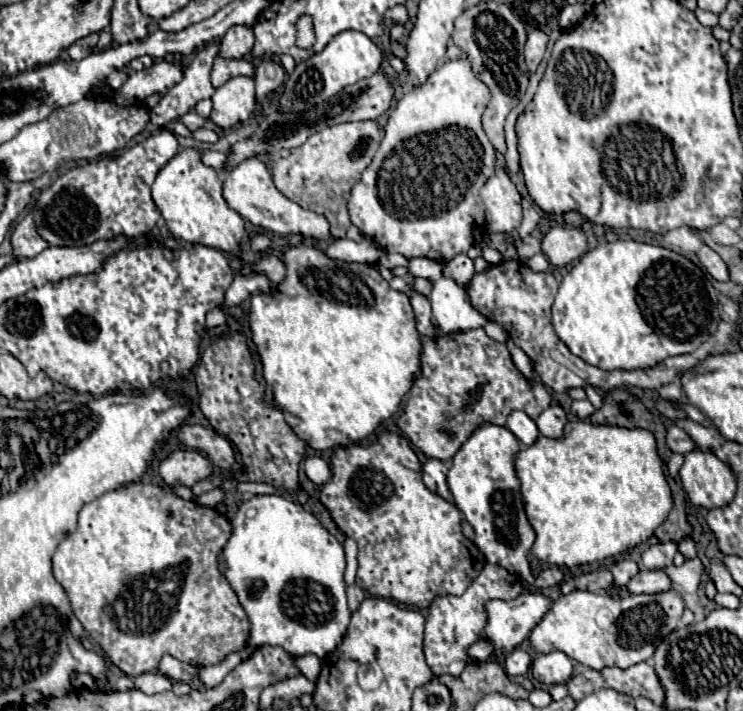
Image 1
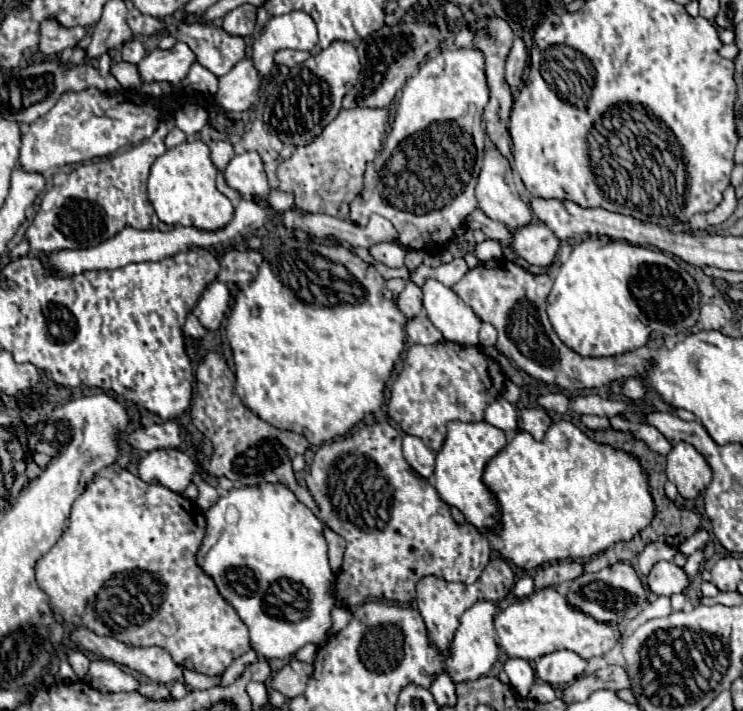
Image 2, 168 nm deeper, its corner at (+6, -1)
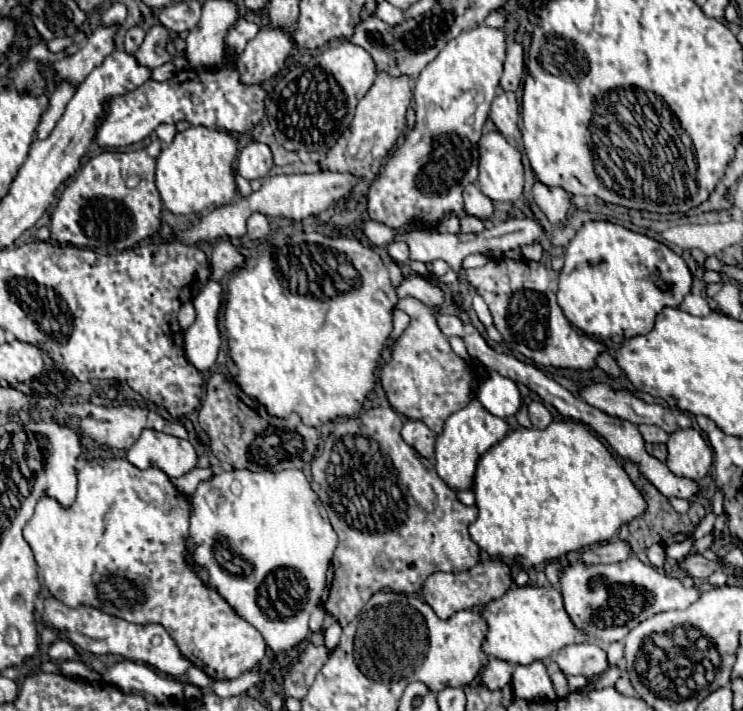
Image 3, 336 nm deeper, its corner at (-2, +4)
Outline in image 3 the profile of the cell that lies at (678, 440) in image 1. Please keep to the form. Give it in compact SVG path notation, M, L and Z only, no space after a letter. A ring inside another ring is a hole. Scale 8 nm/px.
M638 425L638 431L646 443L666 443L668 441L668 433L656 425Z

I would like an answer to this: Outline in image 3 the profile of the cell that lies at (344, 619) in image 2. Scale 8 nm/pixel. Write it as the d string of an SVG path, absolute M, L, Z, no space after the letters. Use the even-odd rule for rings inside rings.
M332 623L328 629L326 629L326 633L324 633L324 637L326 637L326 647L328 649L334 649L336 645L338 645L338 641L340 641L340 635L342 635L342 627L338 625L338 623Z

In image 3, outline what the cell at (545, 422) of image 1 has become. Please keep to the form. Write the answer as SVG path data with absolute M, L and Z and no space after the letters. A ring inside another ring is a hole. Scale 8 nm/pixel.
M532 401L532 403L528 405L528 417L530 417L532 425L538 427L538 429L544 429L544 427L552 421L552 415L550 415L550 411L544 407L542 401Z

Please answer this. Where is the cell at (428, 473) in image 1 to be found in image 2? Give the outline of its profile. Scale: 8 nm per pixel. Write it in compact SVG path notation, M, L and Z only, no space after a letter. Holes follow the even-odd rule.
M404 436L404 458L406 462L422 476L430 478L434 474L434 452L424 446L424 442L416 436Z

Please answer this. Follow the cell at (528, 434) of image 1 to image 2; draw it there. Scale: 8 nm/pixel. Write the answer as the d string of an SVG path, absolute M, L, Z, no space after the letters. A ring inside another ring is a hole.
M500 396L486 408L486 422L504 432L516 432L518 430L518 412L506 398Z

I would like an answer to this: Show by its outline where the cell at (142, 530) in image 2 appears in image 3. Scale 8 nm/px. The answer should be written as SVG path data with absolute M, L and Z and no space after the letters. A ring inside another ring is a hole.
M94 457L94 459L88 459L84 463L80 463L78 467L78 495L76 495L76 501L70 505L70 507L62 507L56 499L50 499L48 495L44 495L38 503L36 503L36 509L34 509L34 515L32 519L26 523L24 527L24 539L26 543L30 545L34 557L36 557L36 563L38 563L38 571L40 571L40 577L44 579L46 587L50 589L50 593L62 601L64 605L68 607L78 607L78 605L92 605L92 607L98 607L110 615L116 615L116 617L122 617L130 623L160 623L166 627L166 631L172 635L172 639L176 641L178 649L182 651L182 655L186 659L190 659L192 665L200 667L210 679L236 679L240 677L242 673L246 671L252 671L260 659L264 657L266 653L266 643L260 635L260 631L256 627L252 627L250 623L246 623L242 617L238 617L234 613L234 609L226 603L226 599L222 599L218 595L218 591L206 587L198 575L186 565L184 561L184 551L186 551L186 537L188 537L188 521L190 517L190 503L188 503L188 497L184 497L168 479L168 475L164 471L160 471L158 467L148 467L148 469L138 469L134 467L132 463L128 463L126 459L102 459L102 457Z

